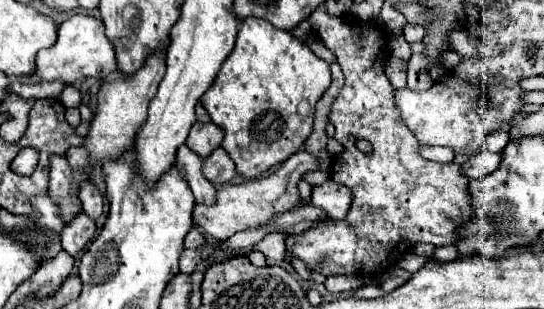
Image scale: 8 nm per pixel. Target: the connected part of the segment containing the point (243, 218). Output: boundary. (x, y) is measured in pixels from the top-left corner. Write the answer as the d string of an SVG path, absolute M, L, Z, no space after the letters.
M298 150L296 154L292 154L288 160L284 160L276 172L272 172L270 176L264 178L254 178L254 180L246 180L242 184L224 184L218 188L216 192L216 202L214 204L196 204L192 218L194 218L194 226L202 232L208 234L216 240L226 240L230 238L234 232L246 230L246 228L258 228L264 222L268 222L274 214L278 212L286 212L298 206L298 182L306 172L318 170L320 162L316 156L312 156L306 150Z

